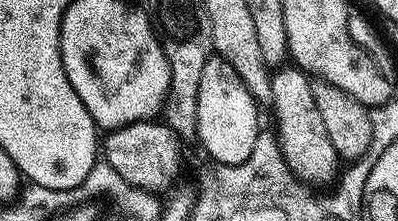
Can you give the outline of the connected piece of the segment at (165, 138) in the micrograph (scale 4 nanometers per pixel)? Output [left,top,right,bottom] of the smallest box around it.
[102,120,178,195]

